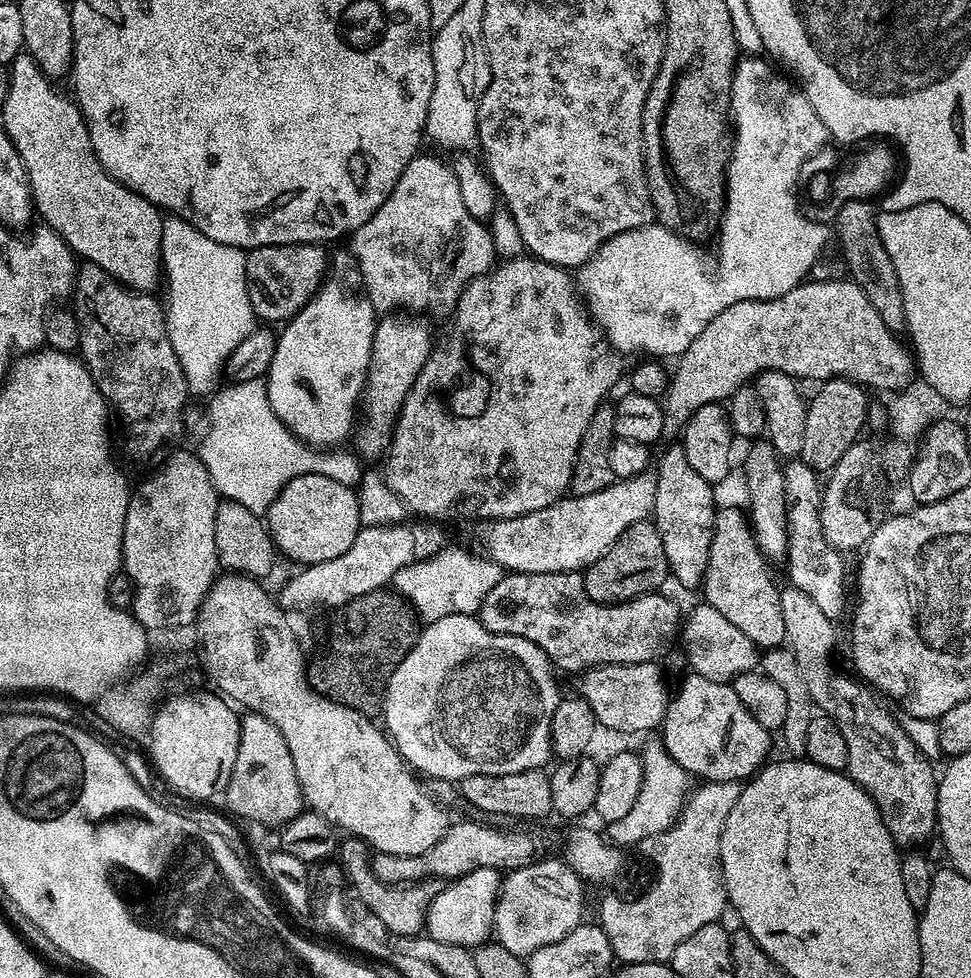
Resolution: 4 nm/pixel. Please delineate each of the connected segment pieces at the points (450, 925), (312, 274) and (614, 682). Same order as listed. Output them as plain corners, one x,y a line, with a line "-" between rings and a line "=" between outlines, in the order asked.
479,868
457,880
445,883
442,894
430,902
424,919
427,935
438,942
475,950
489,943
494,932
496,899
500,897
502,872
498,868
=
271,244
251,249
246,255
246,286
252,313
264,322
287,322
297,316
329,275
324,250
318,244
=
659,663
651,664
602,664
599,668
589,668
579,677
579,699
585,700
590,710
596,715
597,725
622,731
644,731
651,733
652,728
659,729
664,723
664,715
668,709
670,688
664,685
664,672

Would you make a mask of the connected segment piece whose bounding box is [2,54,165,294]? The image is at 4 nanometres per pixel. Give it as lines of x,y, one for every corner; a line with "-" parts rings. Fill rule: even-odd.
32,55
17,56
10,65
8,77
10,94
6,94
6,102
2,106
2,123
24,163
35,215
41,216
44,219
41,221
55,230
71,246
77,257
87,263
97,264
126,288
155,293
155,288
162,284
160,247
165,217
161,209
137,192
130,191
125,184
120,184
101,166
92,148
92,140
88,137
88,126
84,123
80,105
69,93
67,96
52,85
53,77
40,68

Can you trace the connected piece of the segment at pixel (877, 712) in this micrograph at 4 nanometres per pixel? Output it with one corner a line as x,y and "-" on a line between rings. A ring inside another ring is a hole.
791,586
781,587
780,613
784,623
784,644
794,654
798,680
807,699
823,715
838,722
838,730
842,730
846,738
847,775
851,776
855,784
862,785
868,791
882,814
882,822
886,822
886,830
890,830
897,845
920,846
938,828
937,769
932,769
931,762
904,733
903,726
894,717
888,716
887,710
875,700
877,697
863,683
855,679
852,681
850,677
836,672
831,656
836,648
837,625
826,618
826,614
822,614
810,594
802,594
802,590

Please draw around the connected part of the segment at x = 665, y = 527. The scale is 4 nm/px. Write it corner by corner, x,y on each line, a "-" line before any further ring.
680,444
665,450
654,475
656,488
652,520
663,538
669,573
682,587
697,589
703,583
708,565
714,518
718,510
717,505
714,506
713,485
695,473

